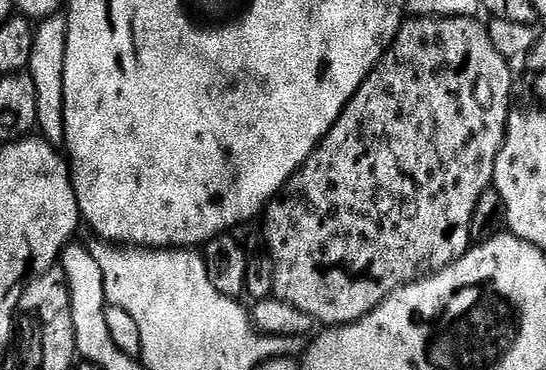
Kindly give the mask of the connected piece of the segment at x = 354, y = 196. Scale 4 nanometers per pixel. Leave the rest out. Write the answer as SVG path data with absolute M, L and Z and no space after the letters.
M412 16L405 19L394 38L394 42L384 51L384 57L376 63L375 70L364 79L362 86L352 95L350 102L334 122L334 126L321 138L320 143L316 145L316 149L310 154L310 158L306 158L306 162L288 179L287 184L280 189L280 195L275 200L271 200L268 203L268 207L264 209L262 221L264 220L265 242L263 241L263 243L274 258L274 290L272 295L277 296L282 302L290 302L290 306L298 306L298 310L302 310L302 314L310 314L310 318L317 325L339 326L342 324L353 324L356 320L361 320L366 314L370 314L370 310L377 308L394 290L398 290L407 284L413 284L415 280L436 272L439 268L450 266L455 260L462 258L468 253L468 249L473 243L473 238L470 234L470 218L474 214L474 206L478 203L478 198L482 198L482 194L487 188L493 187L494 162L498 158L500 147L504 145L508 114L514 107L514 101L512 101L513 65L506 58L502 58L502 54L498 54L498 50L494 50L494 42L490 42L490 34L487 27L483 23L479 24L478 21L479 19L470 16Z

